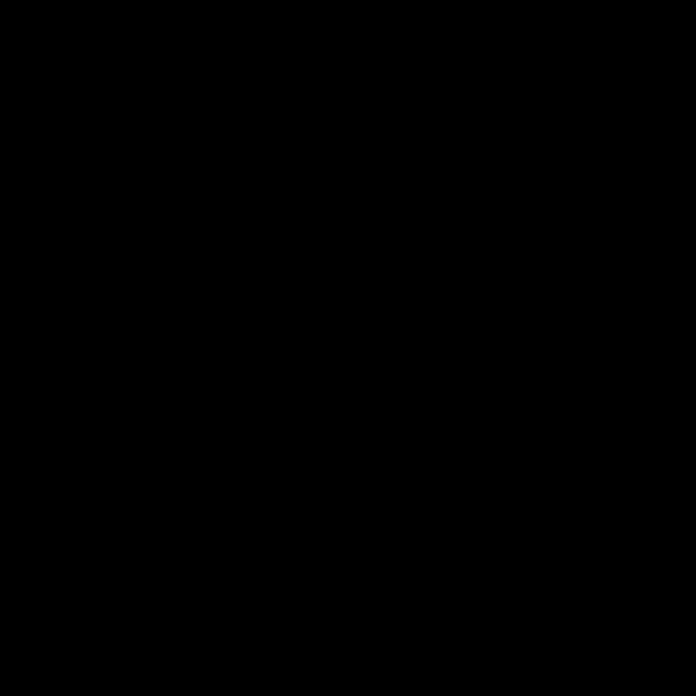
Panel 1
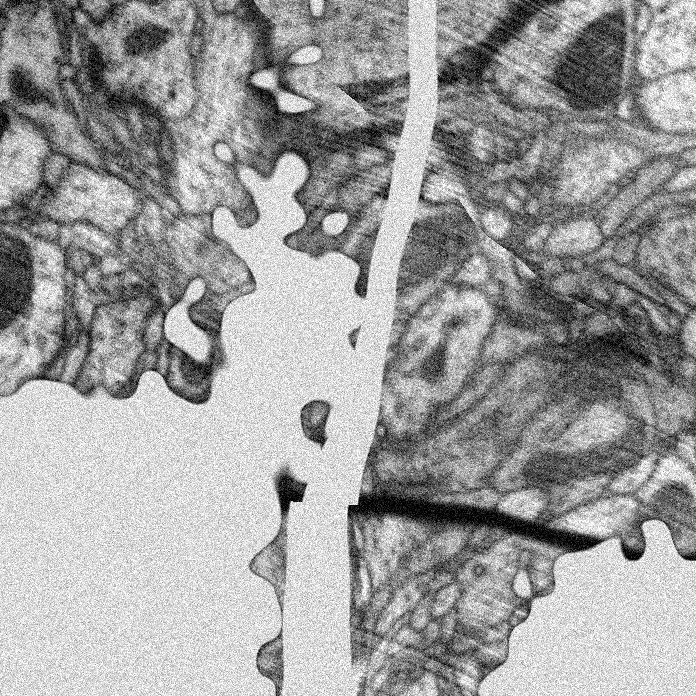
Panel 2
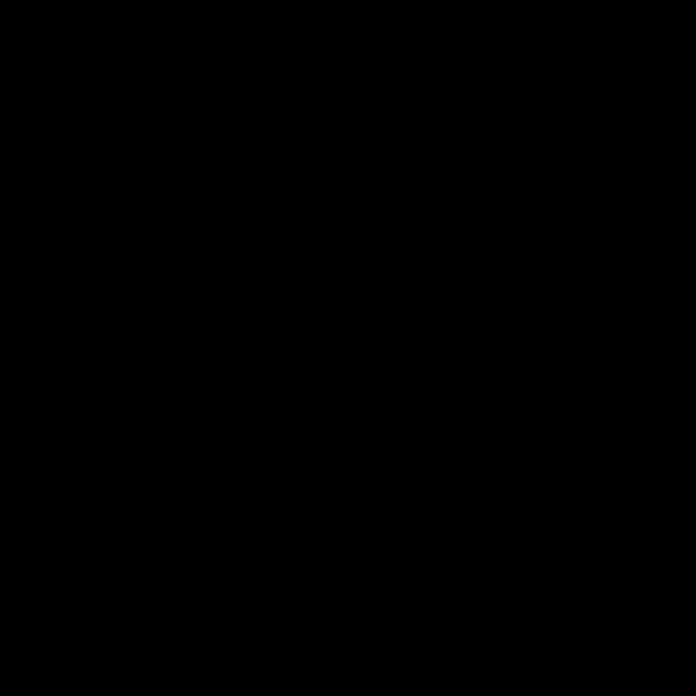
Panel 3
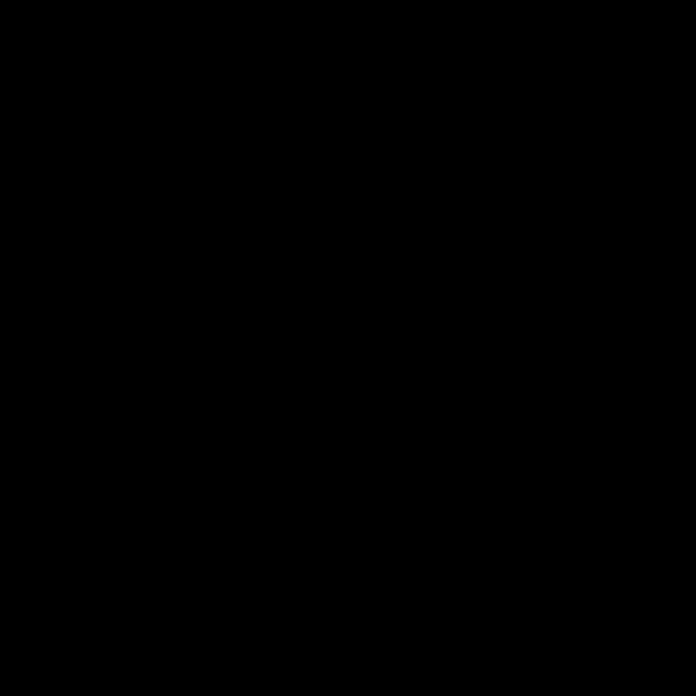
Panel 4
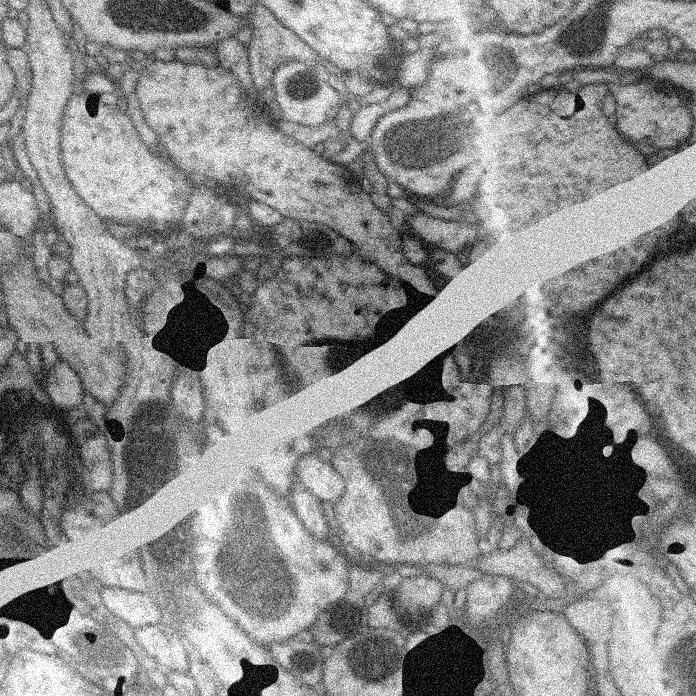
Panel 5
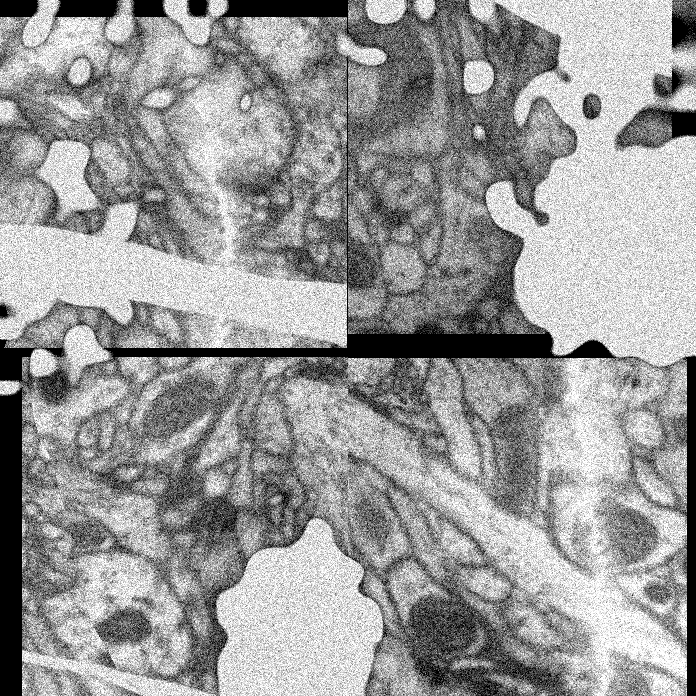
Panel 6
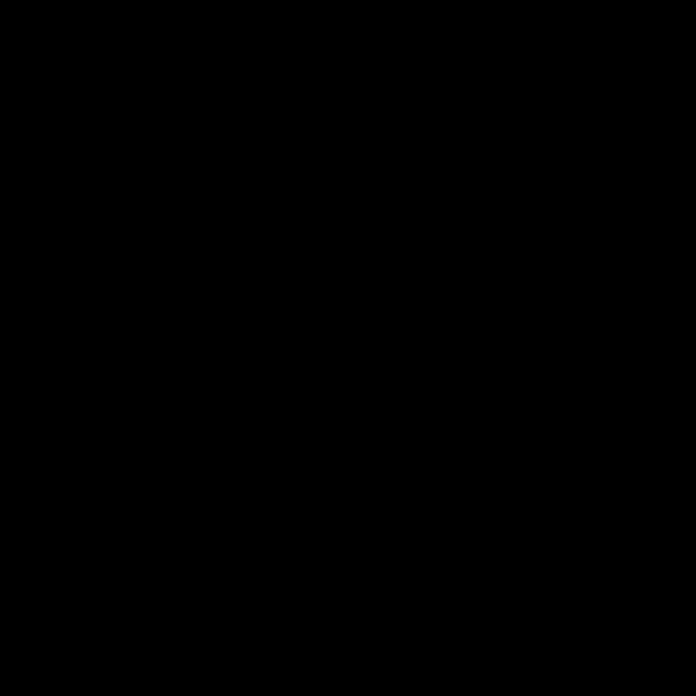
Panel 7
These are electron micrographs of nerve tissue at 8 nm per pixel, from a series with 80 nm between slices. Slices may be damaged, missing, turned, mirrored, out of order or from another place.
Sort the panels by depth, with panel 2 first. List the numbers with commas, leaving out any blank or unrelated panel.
2, 6, 5

